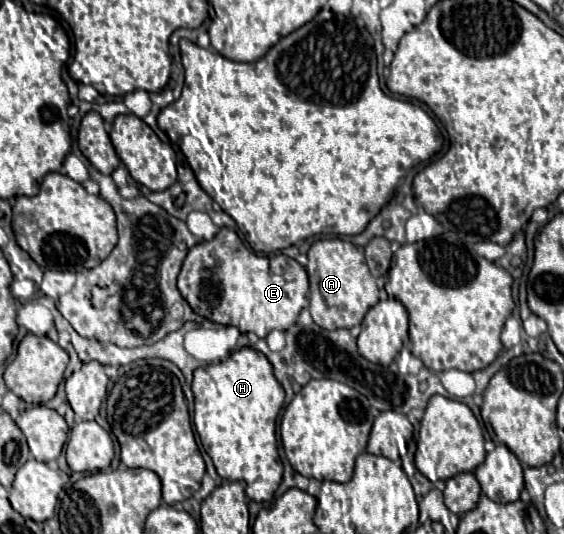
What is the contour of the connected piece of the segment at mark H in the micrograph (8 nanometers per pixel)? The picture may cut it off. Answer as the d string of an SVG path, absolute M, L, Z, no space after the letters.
M249 346L239 348L223 362L197 368L191 390L195 396L193 424L217 474L225 480L247 482L245 494L255 502L271 500L283 476L275 420L283 406L285 390L273 376L267 356Z

